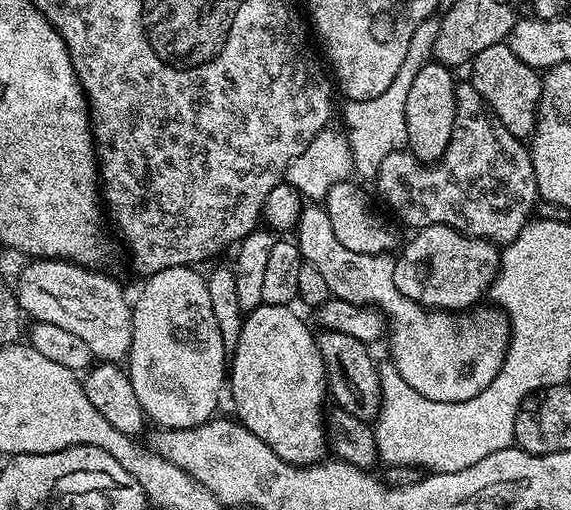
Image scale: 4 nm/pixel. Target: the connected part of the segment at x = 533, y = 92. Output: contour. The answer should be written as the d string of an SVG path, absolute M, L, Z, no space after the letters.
M505 42L490 45L471 60L469 81L487 102L505 128L517 140L530 137L535 126L535 112L538 110L542 81L538 71L518 60Z

